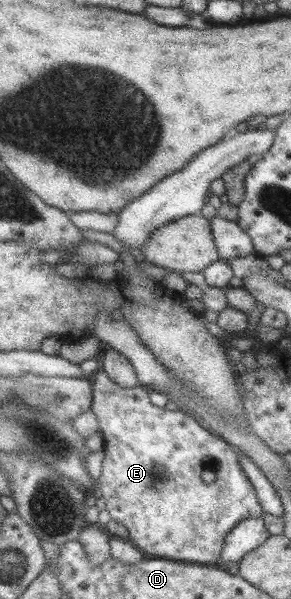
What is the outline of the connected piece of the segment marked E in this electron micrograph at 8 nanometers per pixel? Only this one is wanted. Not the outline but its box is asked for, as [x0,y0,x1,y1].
[89,368,264,565]

